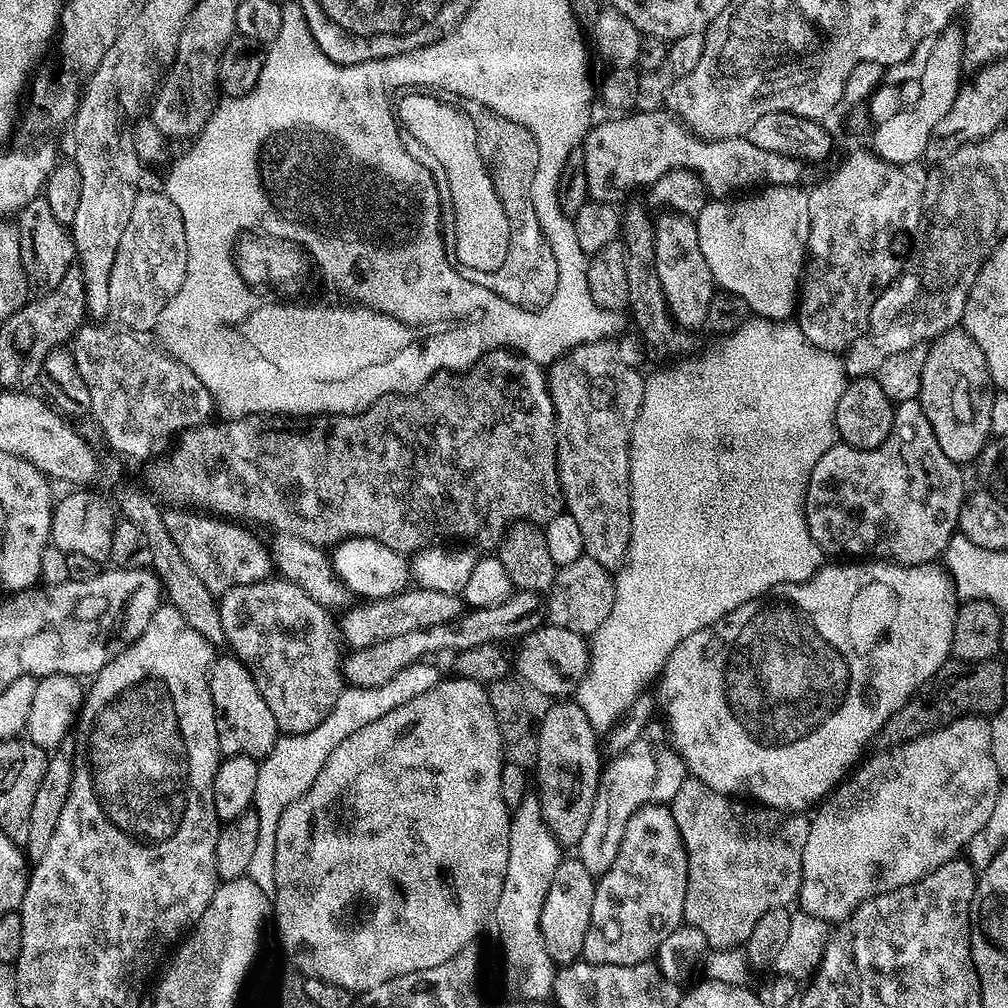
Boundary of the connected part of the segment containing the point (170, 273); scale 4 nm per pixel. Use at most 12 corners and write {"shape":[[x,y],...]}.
{"shape":[[137,191],[110,270],[111,315],[148,334],[186,278],[186,230]]}

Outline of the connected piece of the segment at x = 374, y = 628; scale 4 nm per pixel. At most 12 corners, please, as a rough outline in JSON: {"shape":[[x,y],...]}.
{"shape":[[412,586],[349,607],[338,622],[354,650],[449,624],[461,595]]}

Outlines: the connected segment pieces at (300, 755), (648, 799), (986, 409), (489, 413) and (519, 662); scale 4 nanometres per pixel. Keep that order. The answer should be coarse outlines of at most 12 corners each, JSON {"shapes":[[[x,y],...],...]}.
{"shapes":[[[432,662],[390,682],[345,686],[314,730],[259,761],[258,846],[247,877],[275,893],[278,818],[350,734],[426,694]],[[663,727],[603,765],[578,859],[612,868],[626,822],[686,778]],[[963,327],[928,344],[918,397],[944,459],[975,461],[996,392]],[[490,354],[356,416],[238,416],[165,505],[337,546],[565,511],[548,377]],[[545,622],[520,637],[515,675],[533,693],[571,697],[589,641]]]}

